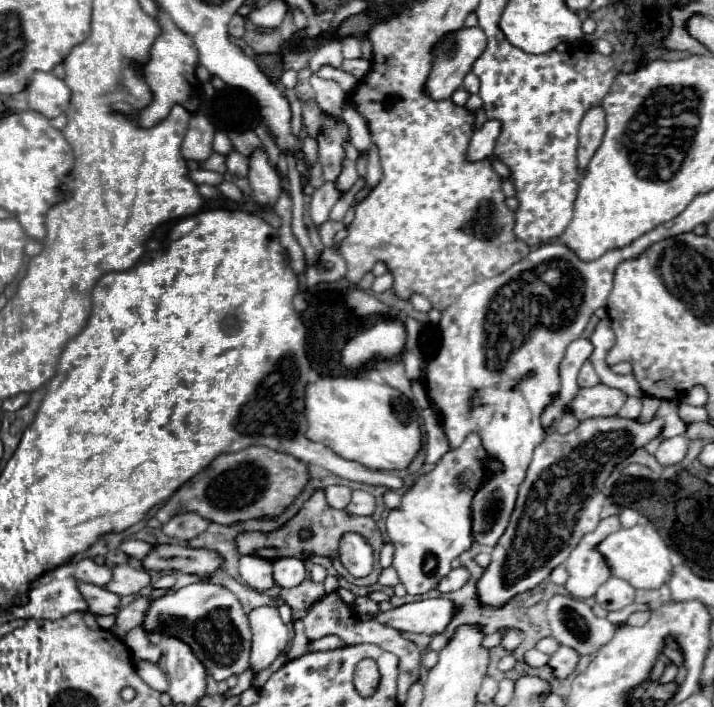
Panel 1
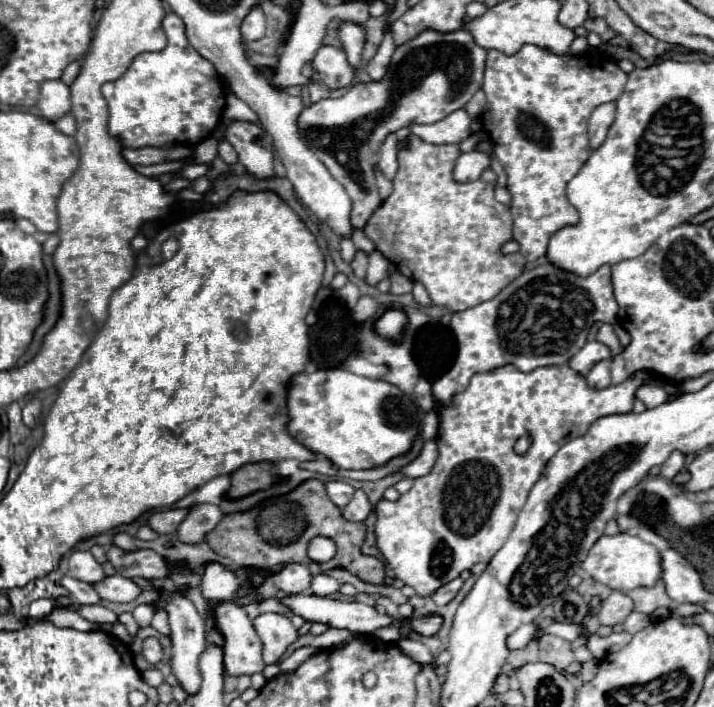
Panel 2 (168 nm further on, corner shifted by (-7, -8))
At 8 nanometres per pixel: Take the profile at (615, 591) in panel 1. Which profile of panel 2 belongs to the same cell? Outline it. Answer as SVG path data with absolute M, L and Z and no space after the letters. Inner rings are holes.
M612 592L602 604L598 612L598 620L602 626L616 626L622 624L624 618L634 610L632 600L624 592Z

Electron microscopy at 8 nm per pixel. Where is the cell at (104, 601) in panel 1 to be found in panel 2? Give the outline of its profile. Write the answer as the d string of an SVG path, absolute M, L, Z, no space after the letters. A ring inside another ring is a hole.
M64 576L60 580L60 584L70 592L70 598L78 604L100 604L100 596L96 594L96 590L86 584L86 582L80 582L76 578L70 578L70 576Z

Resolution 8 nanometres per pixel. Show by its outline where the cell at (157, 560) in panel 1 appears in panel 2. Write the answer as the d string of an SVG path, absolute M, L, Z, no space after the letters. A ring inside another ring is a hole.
M110 546L106 552L110 564L124 578L146 578L146 580L164 580L170 576L168 562L154 550L134 550L126 552L118 546Z

